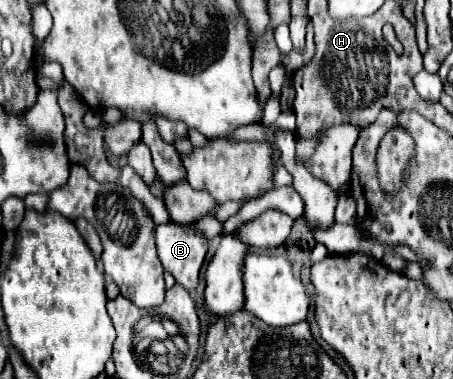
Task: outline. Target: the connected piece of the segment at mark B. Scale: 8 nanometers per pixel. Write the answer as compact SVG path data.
M194 222L190 224L160 224L156 228L156 246L158 256L174 280L182 284L188 292L196 290L200 268L208 250L206 238L192 232Z

